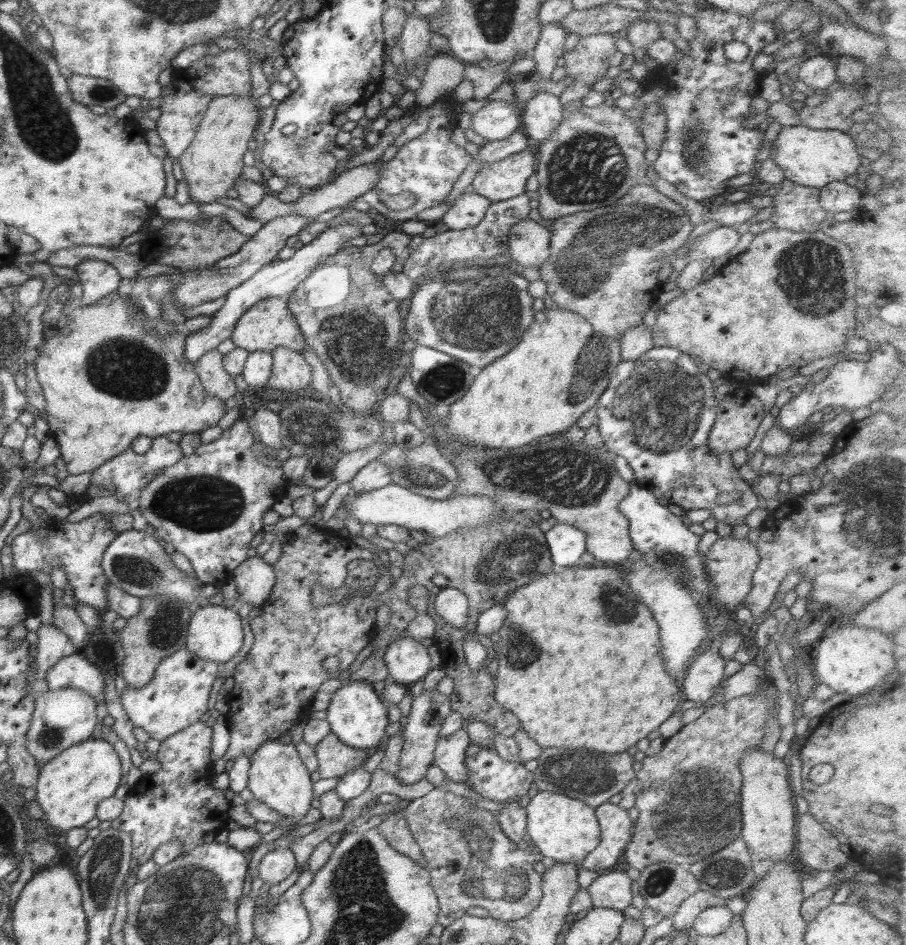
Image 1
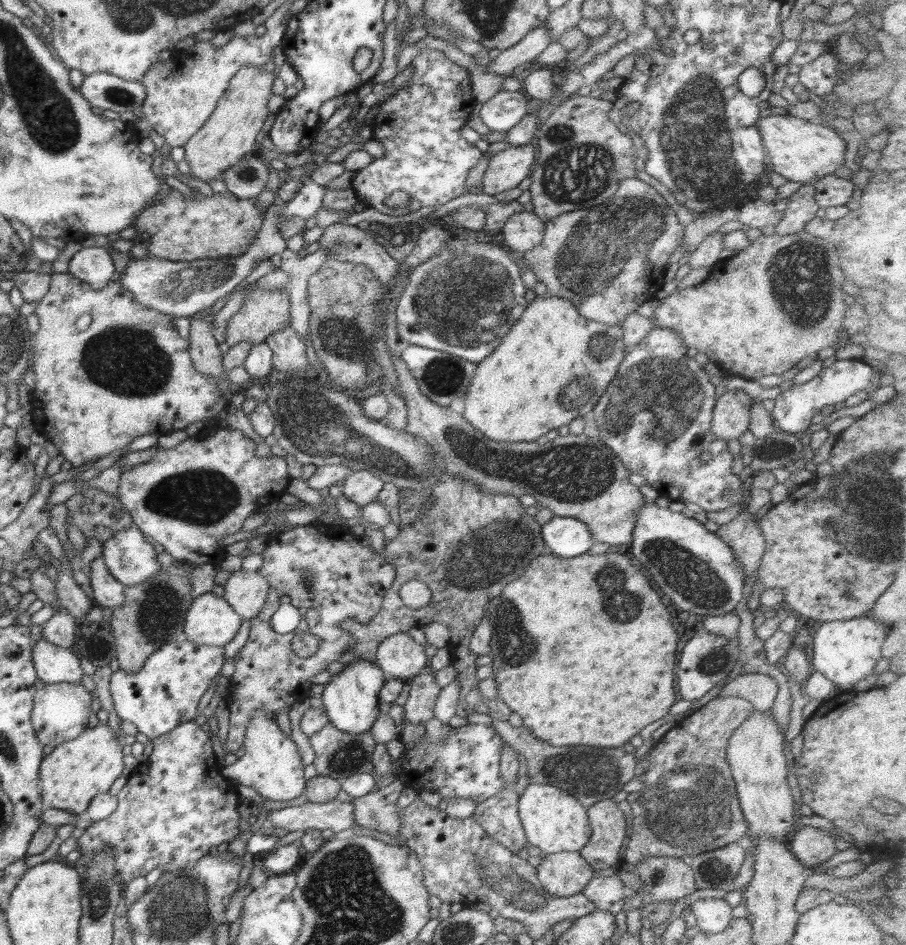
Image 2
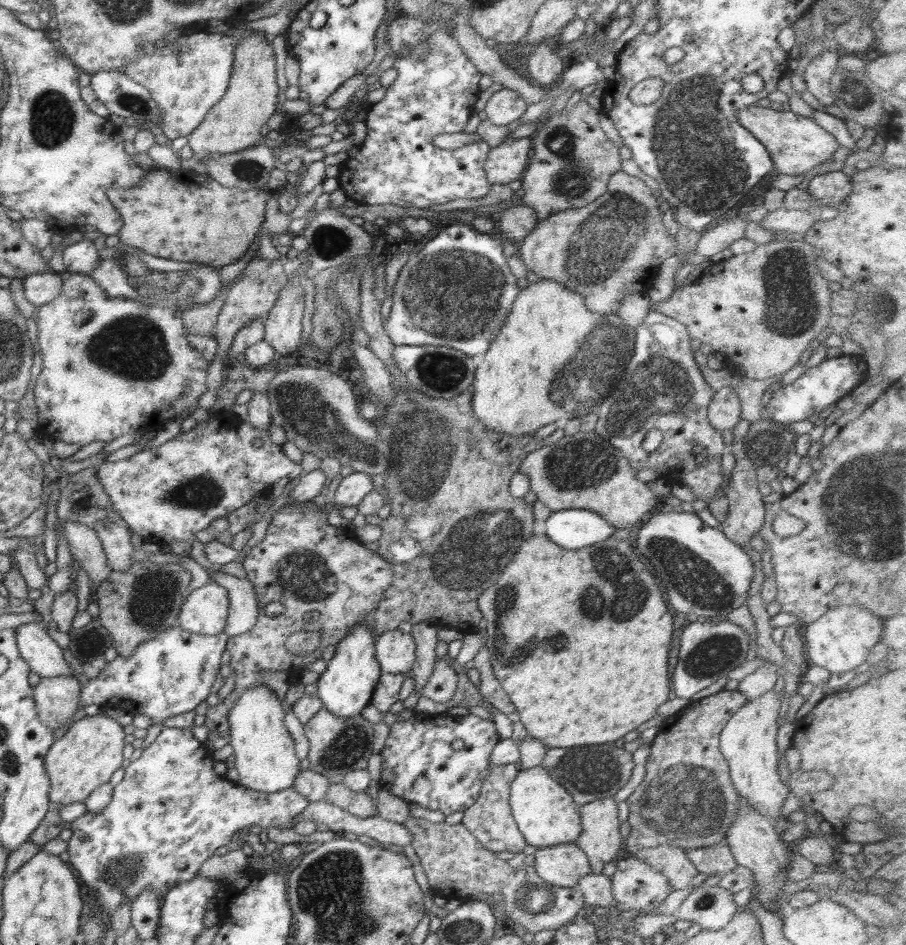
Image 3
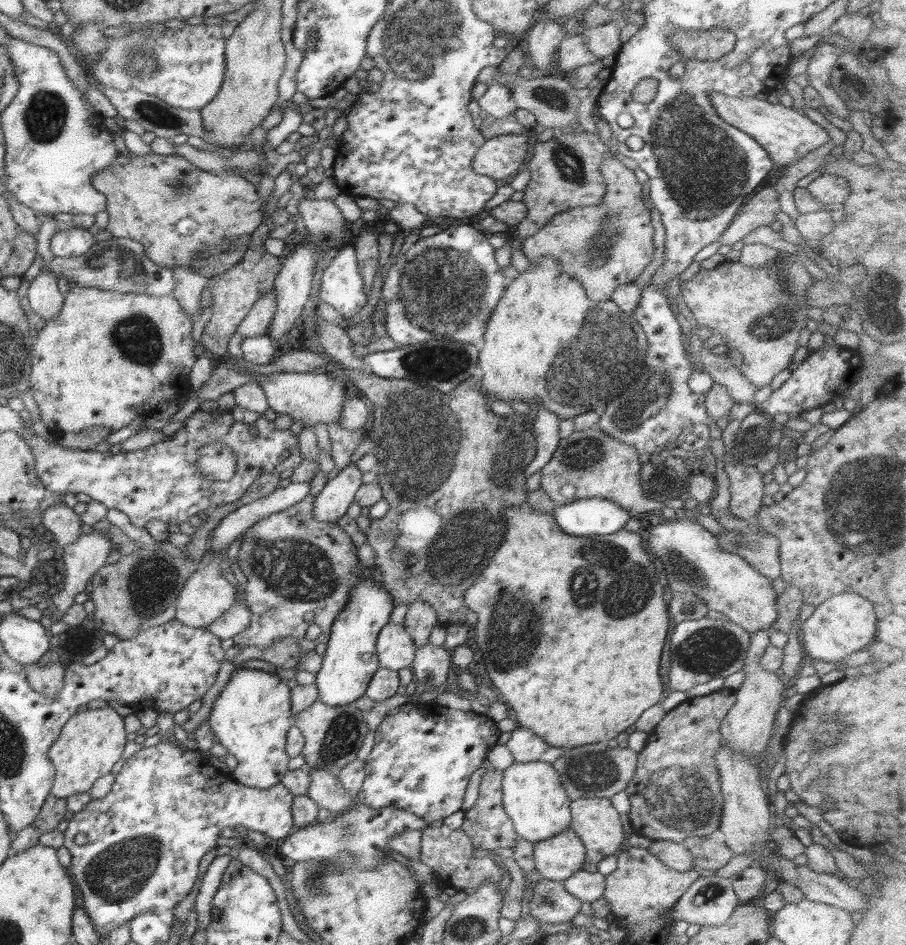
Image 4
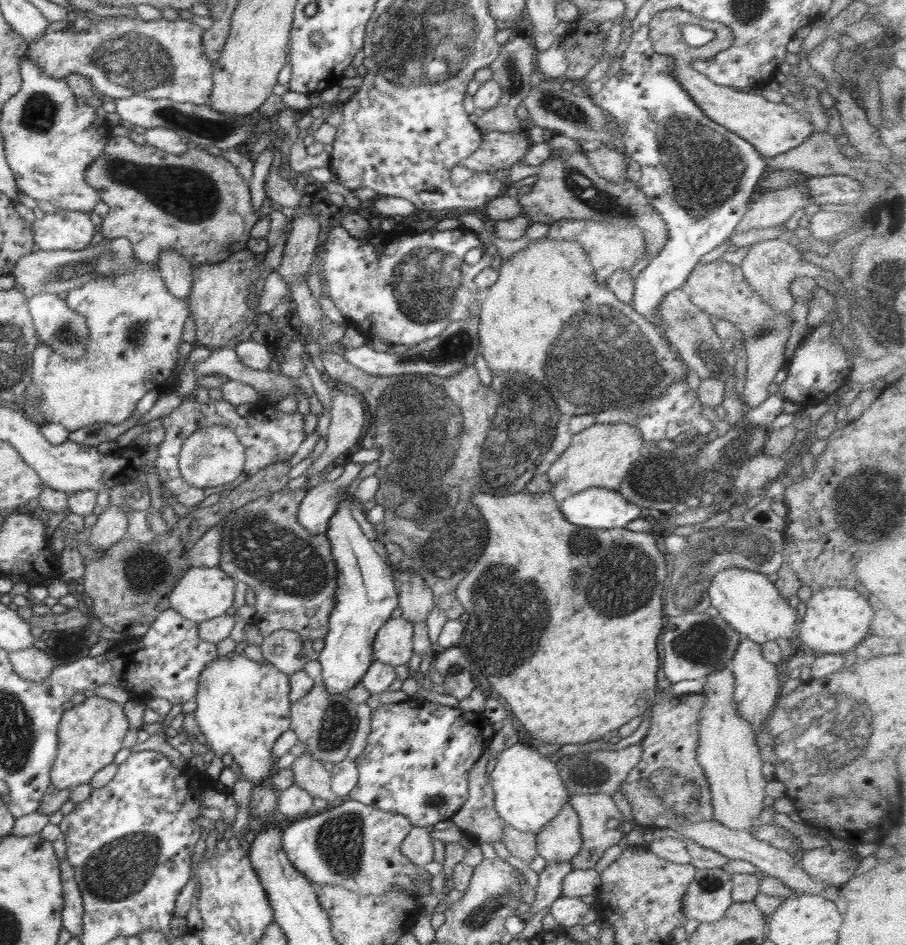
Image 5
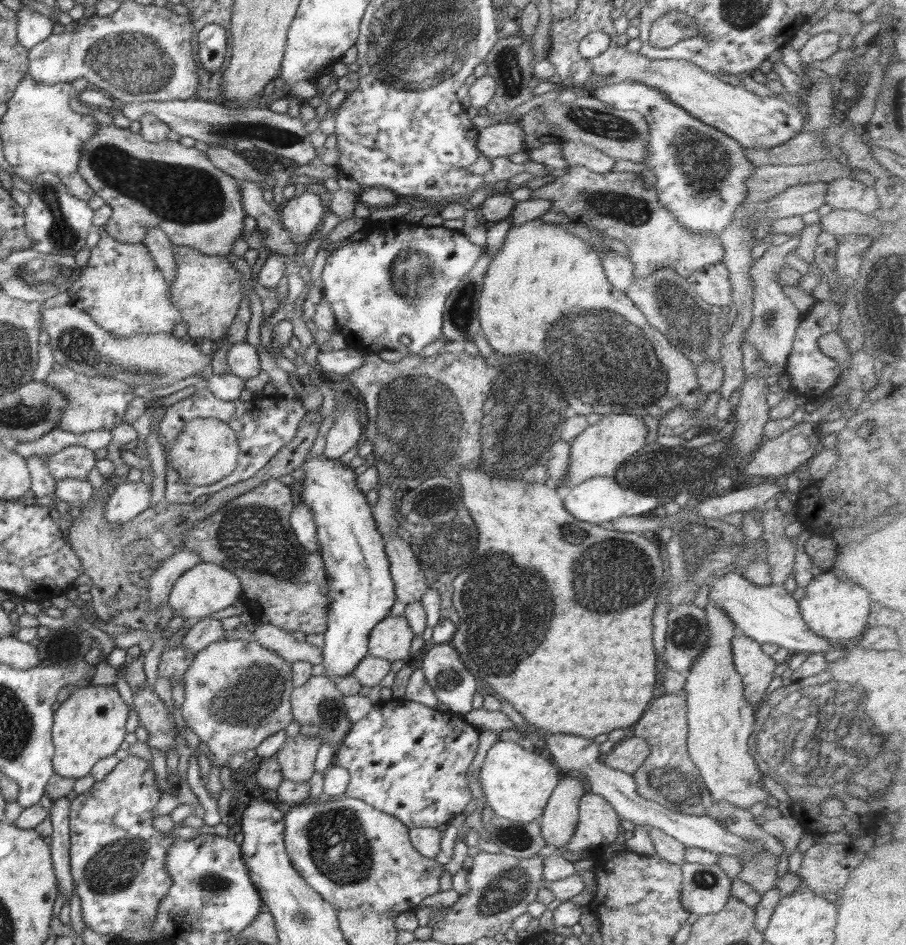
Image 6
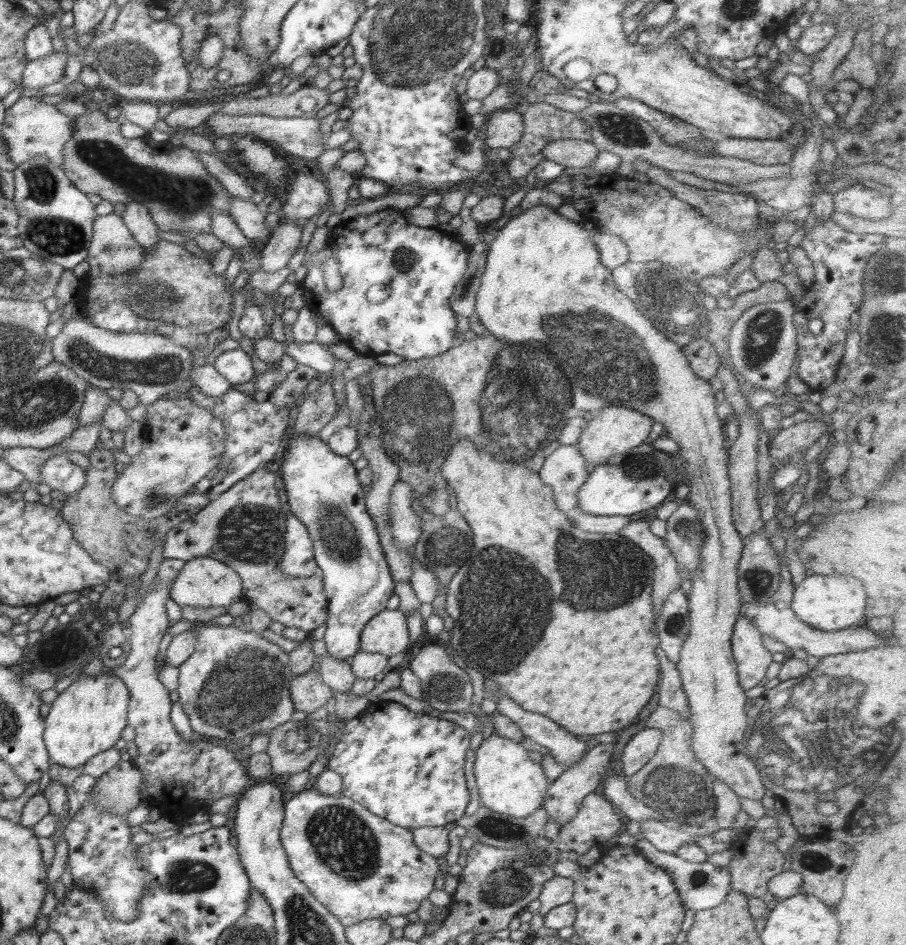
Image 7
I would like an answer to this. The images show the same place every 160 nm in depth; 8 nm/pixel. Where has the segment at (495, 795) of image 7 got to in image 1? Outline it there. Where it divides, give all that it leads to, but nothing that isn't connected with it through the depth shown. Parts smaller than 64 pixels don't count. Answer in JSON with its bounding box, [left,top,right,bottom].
[525,792,602,867]

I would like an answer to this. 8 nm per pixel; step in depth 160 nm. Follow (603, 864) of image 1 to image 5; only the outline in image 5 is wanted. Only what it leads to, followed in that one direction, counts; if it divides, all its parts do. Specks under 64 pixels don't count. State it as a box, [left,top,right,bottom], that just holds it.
[569,794,626,869]

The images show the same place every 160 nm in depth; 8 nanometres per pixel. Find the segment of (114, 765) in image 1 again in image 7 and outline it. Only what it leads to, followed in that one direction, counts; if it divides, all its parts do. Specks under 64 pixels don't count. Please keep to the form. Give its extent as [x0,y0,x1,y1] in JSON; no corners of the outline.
[43,673,130,768]

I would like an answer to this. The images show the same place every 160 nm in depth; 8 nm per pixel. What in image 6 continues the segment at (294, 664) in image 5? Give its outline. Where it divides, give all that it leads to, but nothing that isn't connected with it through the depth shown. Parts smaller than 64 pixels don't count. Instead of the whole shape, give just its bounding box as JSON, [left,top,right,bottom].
[253,622,323,664]

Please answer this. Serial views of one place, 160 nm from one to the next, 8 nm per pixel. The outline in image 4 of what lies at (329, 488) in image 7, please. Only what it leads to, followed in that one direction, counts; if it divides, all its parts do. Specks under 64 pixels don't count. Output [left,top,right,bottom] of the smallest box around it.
[315,577,394,706]

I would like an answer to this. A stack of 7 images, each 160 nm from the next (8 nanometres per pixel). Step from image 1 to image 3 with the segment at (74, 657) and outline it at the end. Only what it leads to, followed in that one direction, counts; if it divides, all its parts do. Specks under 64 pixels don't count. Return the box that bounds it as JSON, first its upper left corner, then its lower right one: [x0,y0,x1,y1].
[15,621,70,677]

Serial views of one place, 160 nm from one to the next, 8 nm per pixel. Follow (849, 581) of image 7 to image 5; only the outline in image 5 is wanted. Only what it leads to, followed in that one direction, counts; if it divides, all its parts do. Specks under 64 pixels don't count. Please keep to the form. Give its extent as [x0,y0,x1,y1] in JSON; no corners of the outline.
[798,587,872,655]

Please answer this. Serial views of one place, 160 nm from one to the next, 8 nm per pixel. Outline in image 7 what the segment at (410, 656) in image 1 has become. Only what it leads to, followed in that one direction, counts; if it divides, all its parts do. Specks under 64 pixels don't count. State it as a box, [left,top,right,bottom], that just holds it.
[359,608,412,657]

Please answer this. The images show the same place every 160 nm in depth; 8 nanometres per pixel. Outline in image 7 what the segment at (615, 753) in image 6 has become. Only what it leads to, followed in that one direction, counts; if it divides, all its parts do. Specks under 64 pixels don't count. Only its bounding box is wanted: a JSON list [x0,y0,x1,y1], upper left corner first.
[621,727,661,776]

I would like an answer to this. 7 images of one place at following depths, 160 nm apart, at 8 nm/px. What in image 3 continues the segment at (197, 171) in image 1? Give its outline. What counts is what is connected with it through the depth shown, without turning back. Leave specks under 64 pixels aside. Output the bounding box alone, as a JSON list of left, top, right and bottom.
[188,33,279,162]

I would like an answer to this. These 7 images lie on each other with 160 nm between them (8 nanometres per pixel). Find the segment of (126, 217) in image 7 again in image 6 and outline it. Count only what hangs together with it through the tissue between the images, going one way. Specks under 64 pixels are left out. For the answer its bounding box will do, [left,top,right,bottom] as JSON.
[143,227,177,284]

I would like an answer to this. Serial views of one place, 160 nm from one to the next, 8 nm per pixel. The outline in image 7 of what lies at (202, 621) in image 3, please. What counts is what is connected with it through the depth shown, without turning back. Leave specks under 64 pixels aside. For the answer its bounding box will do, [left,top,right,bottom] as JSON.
[171,557,242,608]

